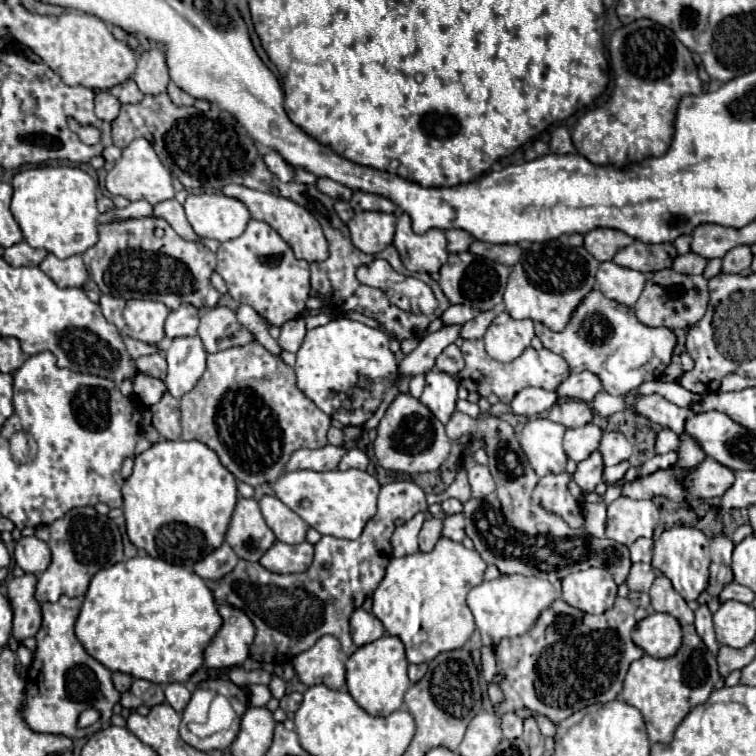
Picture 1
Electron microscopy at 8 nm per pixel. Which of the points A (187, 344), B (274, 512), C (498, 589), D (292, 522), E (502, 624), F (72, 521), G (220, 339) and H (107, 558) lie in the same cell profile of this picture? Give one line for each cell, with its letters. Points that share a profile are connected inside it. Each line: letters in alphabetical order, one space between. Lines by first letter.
A
B D
C E
F H
G

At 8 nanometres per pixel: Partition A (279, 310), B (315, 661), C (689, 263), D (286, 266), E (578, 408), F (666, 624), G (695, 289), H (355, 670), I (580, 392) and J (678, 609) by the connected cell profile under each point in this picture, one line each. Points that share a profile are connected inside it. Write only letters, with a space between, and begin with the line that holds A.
A D
B
C
E
F
G
H
I
J

